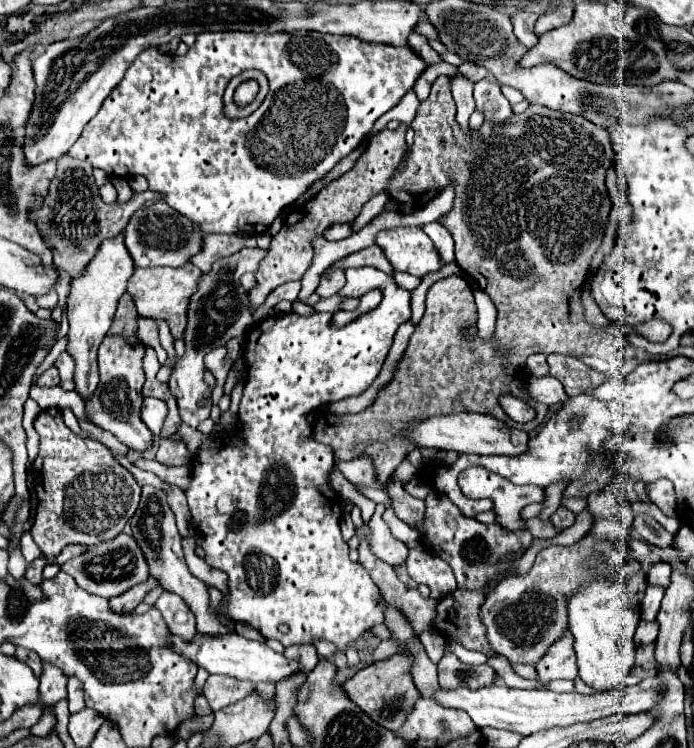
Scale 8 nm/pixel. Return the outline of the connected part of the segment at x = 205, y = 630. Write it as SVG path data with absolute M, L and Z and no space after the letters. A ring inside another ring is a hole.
M142 487L142 499L136 509L136 515L130 519L132 525L132 537L140 545L144 559L148 563L150 575L158 579L160 587L168 593L176 593L182 597L182 601L188 605L188 609L196 617L196 633L198 635L228 635L230 629L220 621L218 611L210 609L210 595L208 595L208 585L200 579L196 579L184 561L184 551L182 551L182 535L176 529L174 513L170 511L166 503L166 495L160 489L154 487Z

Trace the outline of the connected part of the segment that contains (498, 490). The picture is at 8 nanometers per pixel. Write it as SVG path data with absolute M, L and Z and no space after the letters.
M468 467L460 473L458 477L458 485L462 489L462 493L470 499L492 499L494 507L492 511L496 513L496 523L500 527L504 527L506 531L522 531L526 529L526 519L520 515L520 511L528 505L528 503L538 503L544 501L544 489L536 487L536 485L514 485L508 479L484 469L484 467Z

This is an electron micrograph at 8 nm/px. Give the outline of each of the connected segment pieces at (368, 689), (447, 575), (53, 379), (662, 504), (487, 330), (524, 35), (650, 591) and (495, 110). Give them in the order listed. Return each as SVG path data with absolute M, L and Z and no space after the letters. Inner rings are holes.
M392 655L386 661L378 661L362 671L358 671L352 679L344 683L344 693L350 701L354 701L374 723L398 731L404 723L404 719L410 715L416 699L420 699L420 693L416 685L412 683L412 677L408 675L408 667L412 663L412 657L406 655Z
M414 547L410 549L410 555L406 559L408 575L416 583L424 583L430 587L434 599L442 599L456 591L456 579L452 575L452 567L444 563L434 551L428 551L426 547Z
M50 367L40 379L38 379L38 385L40 387L54 387L54 385L58 385L58 369L56 367Z
M658 479L650 485L646 485L646 493L648 499L660 507L660 511L668 517L676 515L676 495L674 495L674 487L672 483L668 483L668 479Z
M474 287L472 293L474 293L474 299L476 299L478 331L480 331L480 335L482 335L484 339L488 339L488 337L492 337L492 331L494 331L496 307L494 307L492 299L490 299L488 295L484 295L484 291L480 291L478 287Z
M520 11L512 17L514 25L514 35L518 37L520 43L524 43L528 49L532 49L538 43L538 35L534 33L534 23L540 17L540 13L530 13L530 11Z
M656 585L646 587L646 595L644 595L644 603L642 603L642 619L644 621L654 621L656 619L656 611L660 609L662 595L664 595L662 587L656 587Z
M482 79L474 83L474 101L476 109L480 109L486 119L504 123L512 115L510 103L500 93L500 85L494 79Z

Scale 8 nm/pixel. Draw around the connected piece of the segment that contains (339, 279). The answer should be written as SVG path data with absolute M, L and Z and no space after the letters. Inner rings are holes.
M332 269L328 273L324 273L320 277L320 285L316 287L316 293L320 297L330 297L330 295L336 295L340 291L340 287L344 287L346 283L346 277L344 277L344 271L342 269Z

